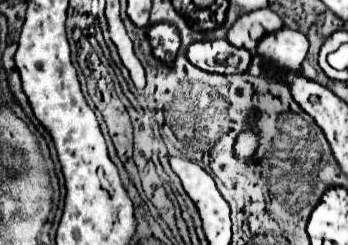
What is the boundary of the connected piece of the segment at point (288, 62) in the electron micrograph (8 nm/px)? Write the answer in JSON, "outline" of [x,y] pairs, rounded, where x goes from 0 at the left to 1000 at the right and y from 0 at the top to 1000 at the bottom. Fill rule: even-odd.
{"outline":[[[810,110],[759,143],[759,159],[741,176],[741,208],[747,224],[770,224],[770,257],[782,257],[770,314],[787,314],[787,282],[862,290],[862,265],[885,216],[885,159],[851,118]]]}

